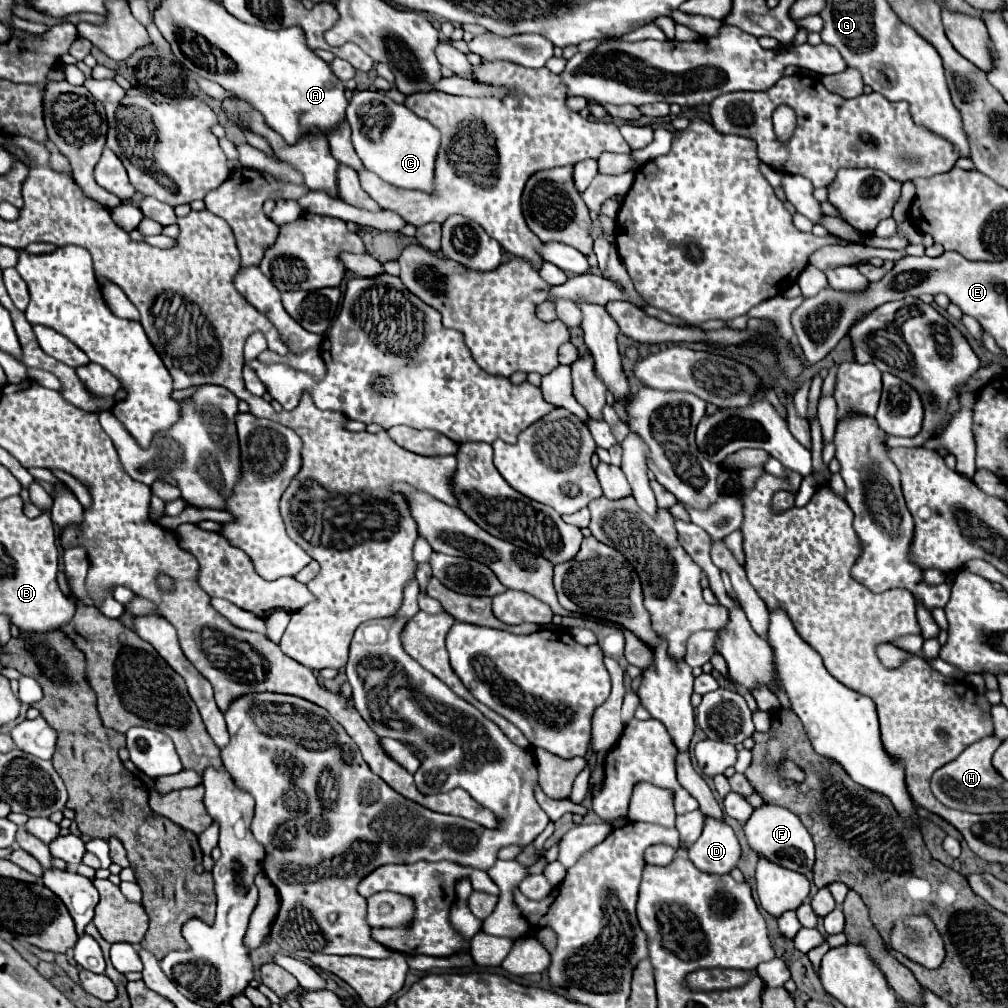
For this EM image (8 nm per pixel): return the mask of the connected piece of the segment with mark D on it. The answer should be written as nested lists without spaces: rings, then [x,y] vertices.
[[[706,816],[704,830],[688,848],[688,856],[708,874],[728,874],[740,860],[740,844],[728,824]]]

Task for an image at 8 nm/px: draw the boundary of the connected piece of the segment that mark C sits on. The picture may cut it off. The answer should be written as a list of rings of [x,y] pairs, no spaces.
[[[376,90],[356,92],[346,108],[346,120],[352,128],[352,146],[366,170],[396,188],[434,194],[434,160],[440,148],[440,132],[428,120]]]

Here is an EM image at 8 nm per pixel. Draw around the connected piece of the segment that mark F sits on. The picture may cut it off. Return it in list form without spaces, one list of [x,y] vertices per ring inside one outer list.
[[[762,804],[760,808],[754,808],[752,816],[744,824],[744,836],[748,840],[750,850],[754,850],[758,856],[764,856],[766,860],[800,872],[800,874],[810,874],[814,866],[814,842],[804,824],[796,814],[792,814],[788,808],[774,806],[774,804]]]

